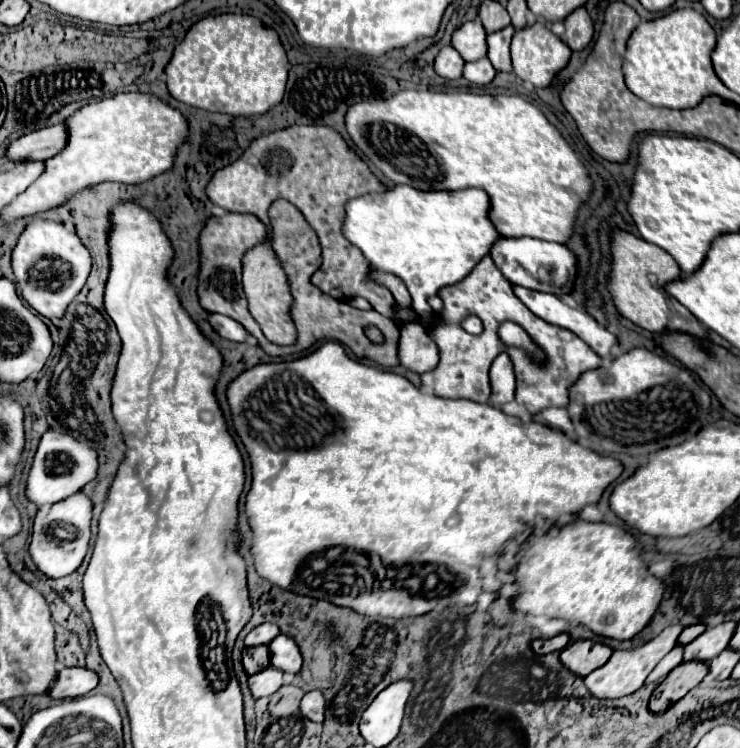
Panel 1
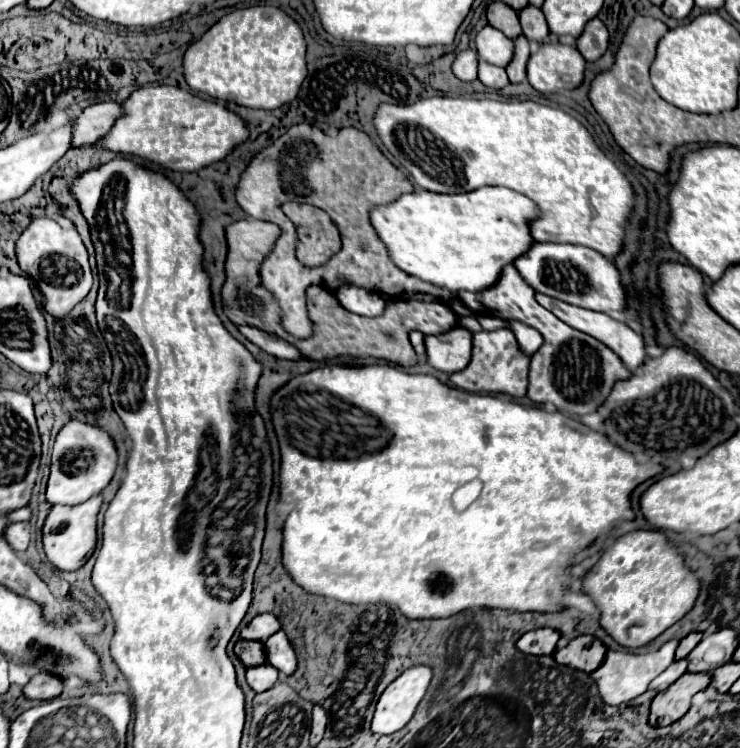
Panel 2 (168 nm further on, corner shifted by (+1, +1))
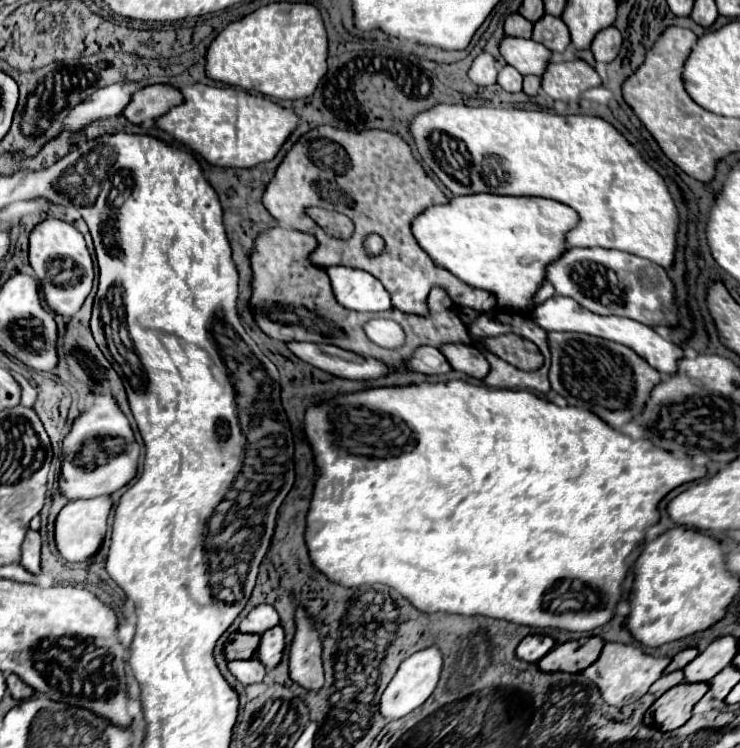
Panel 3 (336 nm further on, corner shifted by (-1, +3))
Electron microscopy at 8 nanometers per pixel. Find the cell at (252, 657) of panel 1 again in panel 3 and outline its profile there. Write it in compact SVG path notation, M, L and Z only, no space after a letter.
M234 633L232 639L226 643L226 659L252 659L258 651L260 635L248 635L248 633Z

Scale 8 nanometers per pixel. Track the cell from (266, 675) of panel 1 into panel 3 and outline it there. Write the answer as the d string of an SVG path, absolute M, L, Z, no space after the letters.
M250 659L250 661L230 661L228 667L230 667L232 675L240 683L244 683L244 685L260 683L266 677L266 667L258 659Z

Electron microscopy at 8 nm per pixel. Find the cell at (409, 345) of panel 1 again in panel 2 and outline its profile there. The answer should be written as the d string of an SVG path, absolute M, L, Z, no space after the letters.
M454 327L440 335L426 337L428 363L444 373L462 371L472 357L472 331L466 327Z

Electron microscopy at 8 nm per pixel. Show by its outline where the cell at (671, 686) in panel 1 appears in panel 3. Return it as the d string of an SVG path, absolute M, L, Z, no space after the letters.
M680 683L668 689L650 707L660 731L674 731L692 717L692 707L704 697L708 683Z

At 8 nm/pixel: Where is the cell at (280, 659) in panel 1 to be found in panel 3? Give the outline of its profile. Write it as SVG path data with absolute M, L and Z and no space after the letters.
M276 625L274 629L268 629L262 635L260 647L258 647L258 661L262 661L266 667L274 669L280 665L284 655L284 631L280 625Z

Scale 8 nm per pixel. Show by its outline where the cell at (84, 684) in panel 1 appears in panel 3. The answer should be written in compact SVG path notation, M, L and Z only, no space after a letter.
M10 673L10 675L6 675L8 677L8 691L12 693L12 697L16 699L16 701L22 701L22 699L28 699L28 697L32 697L36 691L30 687L30 685L26 685L18 675L14 675L14 673Z

